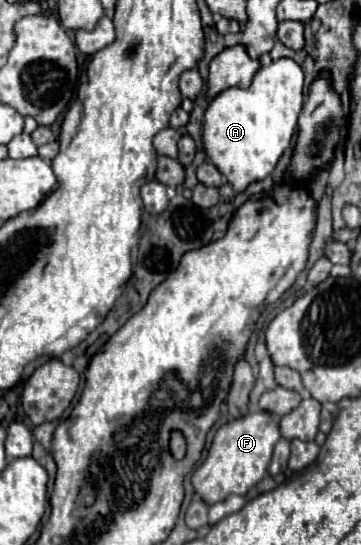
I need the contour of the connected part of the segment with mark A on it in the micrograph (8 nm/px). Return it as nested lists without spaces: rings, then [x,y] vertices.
[[[293,59],[261,65],[249,89],[231,87],[219,93],[205,111],[203,143],[207,157],[221,169],[235,191],[271,175],[281,155],[291,147],[297,119],[303,109],[303,69]]]

